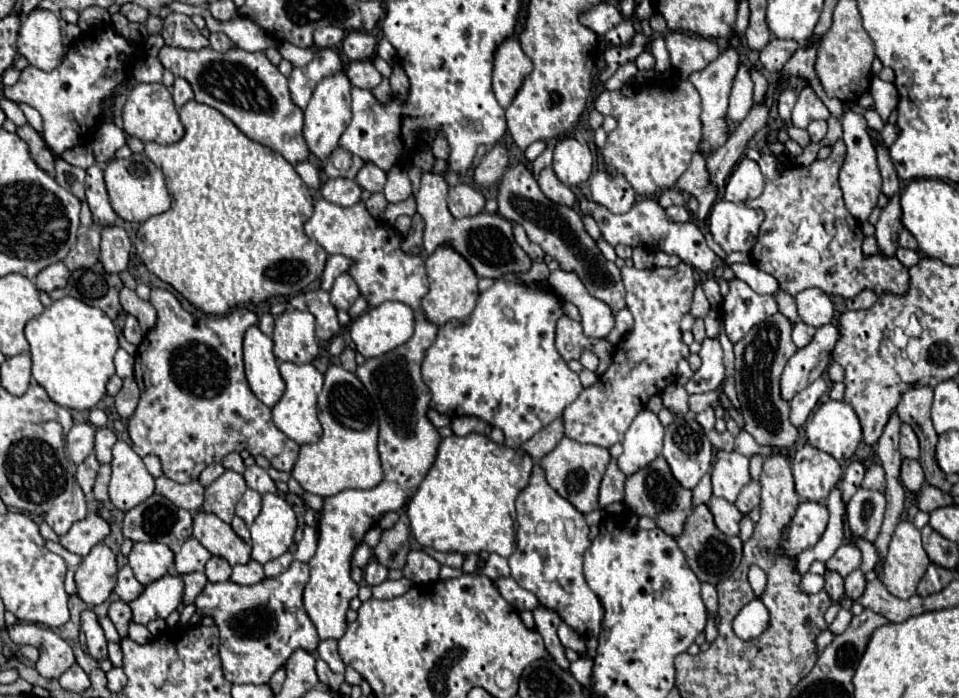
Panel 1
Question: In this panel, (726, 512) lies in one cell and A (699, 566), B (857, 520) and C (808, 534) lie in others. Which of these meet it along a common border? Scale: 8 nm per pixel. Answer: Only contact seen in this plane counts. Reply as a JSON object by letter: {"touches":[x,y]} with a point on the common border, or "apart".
{"A":{"touches":[716,525]},"B":"apart","C":"apart"}

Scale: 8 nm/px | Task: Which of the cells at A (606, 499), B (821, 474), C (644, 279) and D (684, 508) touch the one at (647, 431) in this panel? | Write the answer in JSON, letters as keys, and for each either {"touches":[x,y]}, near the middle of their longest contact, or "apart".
{"A":{"touches":[620,468]},"B":"apart","C":{"touches":[631,422]},"D":{"touches":[644,466]}}

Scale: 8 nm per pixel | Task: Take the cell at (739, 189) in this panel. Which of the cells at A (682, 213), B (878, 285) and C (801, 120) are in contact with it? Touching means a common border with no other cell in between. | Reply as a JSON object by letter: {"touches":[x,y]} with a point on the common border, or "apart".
{"A":"apart","B":{"touches":[764,185]},"C":"apart"}

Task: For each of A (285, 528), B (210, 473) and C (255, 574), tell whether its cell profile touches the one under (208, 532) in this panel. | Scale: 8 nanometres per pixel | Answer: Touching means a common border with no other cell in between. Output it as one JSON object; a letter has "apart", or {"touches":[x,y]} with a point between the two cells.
{"A":{"touches":[250,551]},"B":"apart","C":{"touches":[242,563]}}

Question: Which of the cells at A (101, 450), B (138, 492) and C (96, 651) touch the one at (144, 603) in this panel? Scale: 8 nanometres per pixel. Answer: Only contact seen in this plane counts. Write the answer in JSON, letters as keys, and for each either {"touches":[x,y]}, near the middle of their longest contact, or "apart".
{"A":"apart","B":"apart","C":"apart"}

